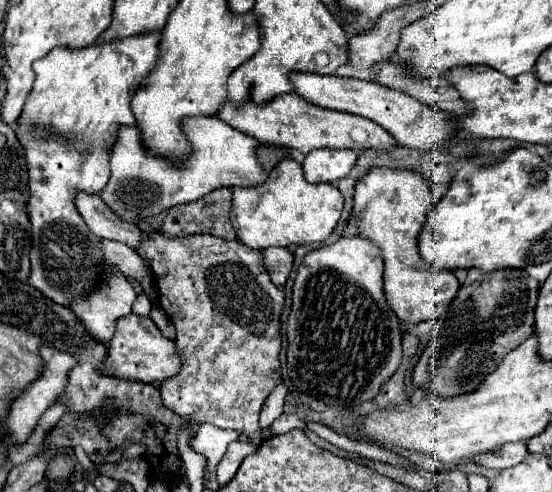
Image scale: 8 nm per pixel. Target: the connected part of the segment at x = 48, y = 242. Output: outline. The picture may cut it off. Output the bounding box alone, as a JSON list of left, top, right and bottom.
[17,31,161,305]

